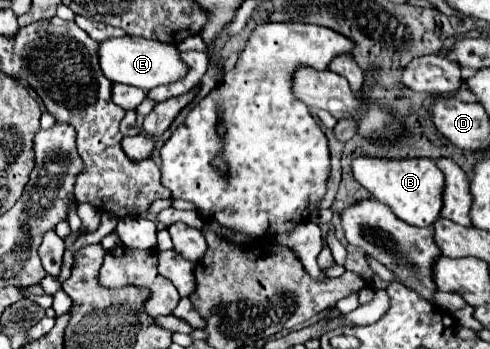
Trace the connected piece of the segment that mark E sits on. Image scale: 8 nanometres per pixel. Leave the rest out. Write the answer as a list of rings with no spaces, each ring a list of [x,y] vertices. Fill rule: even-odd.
[[[125,35],[119,39],[107,39],[107,41],[99,43],[99,63],[101,63],[103,73],[111,81],[141,87],[145,91],[149,91],[157,85],[179,81],[179,79],[183,79],[183,75],[187,75],[187,65],[183,63],[181,53],[175,45],[149,41],[149,39],[141,39],[141,37],[131,37],[131,35]]]

